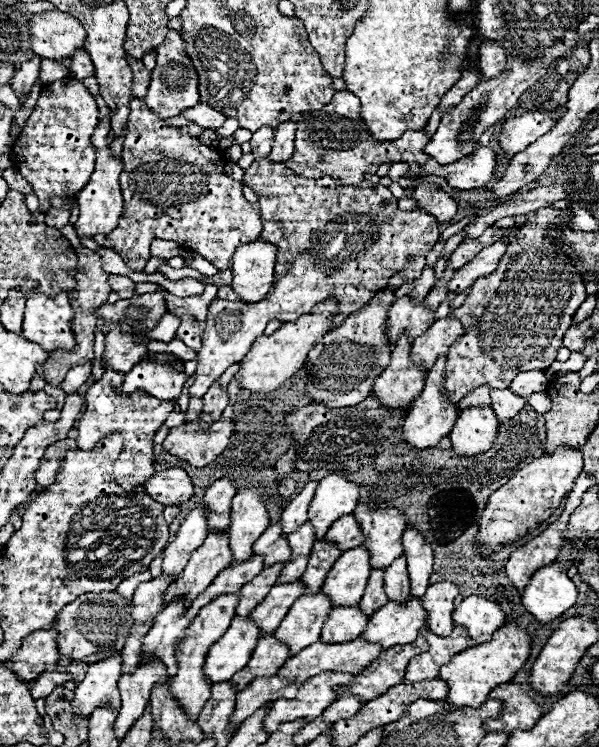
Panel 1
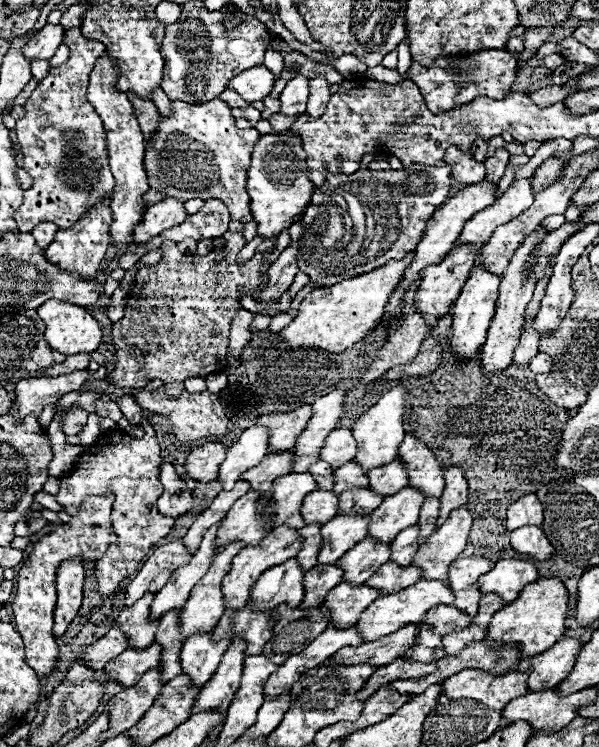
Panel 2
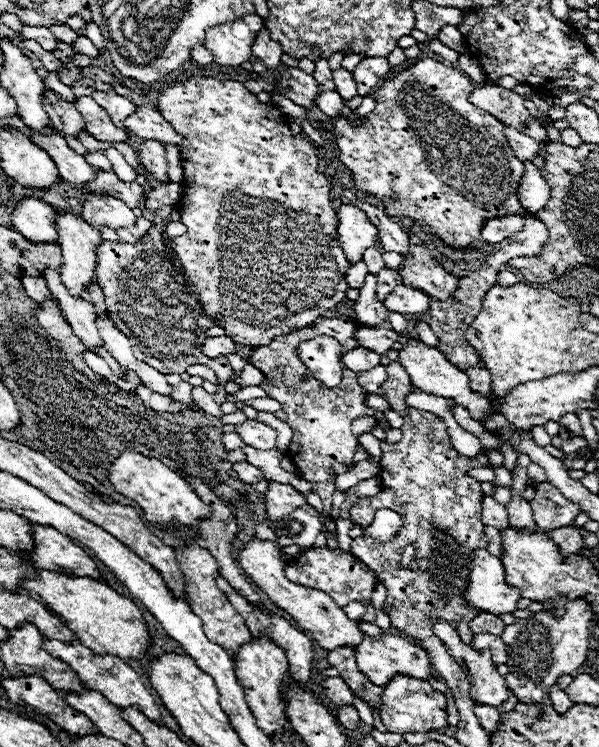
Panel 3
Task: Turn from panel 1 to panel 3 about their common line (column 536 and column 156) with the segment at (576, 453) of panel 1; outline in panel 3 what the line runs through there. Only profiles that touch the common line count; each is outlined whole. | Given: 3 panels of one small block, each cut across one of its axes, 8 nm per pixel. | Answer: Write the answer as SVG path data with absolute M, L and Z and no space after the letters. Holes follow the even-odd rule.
M126 448L118 458L114 458L108 470L108 480L114 484L116 492L136 500L144 510L144 518L152 524L164 522L194 528L200 516L210 516L210 506L198 498L192 486L178 472L170 470L158 458L148 458L140 452L132 452L130 448Z

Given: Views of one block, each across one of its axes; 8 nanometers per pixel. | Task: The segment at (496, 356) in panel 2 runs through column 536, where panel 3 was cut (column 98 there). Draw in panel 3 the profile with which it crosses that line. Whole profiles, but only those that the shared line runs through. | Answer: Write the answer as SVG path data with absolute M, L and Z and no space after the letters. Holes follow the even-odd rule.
M62 212L56 216L56 232L58 232L58 246L62 250L62 280L68 292L72 296L80 296L80 290L88 286L90 280L96 280L96 244L100 244L100 232L98 228L90 226L84 218L72 214L72 212Z

